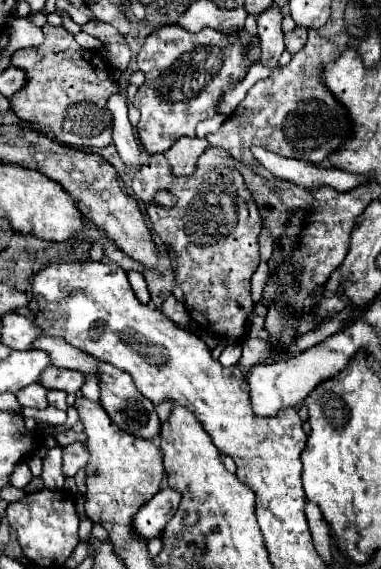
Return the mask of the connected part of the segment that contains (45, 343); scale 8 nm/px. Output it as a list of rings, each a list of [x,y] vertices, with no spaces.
[[[41,335],[41,337],[37,337],[37,349],[47,351],[53,357],[55,367],[77,369],[85,375],[97,375],[99,373],[101,359],[97,359],[97,357],[93,357],[93,355],[81,351],[81,349],[75,349],[63,337]]]

